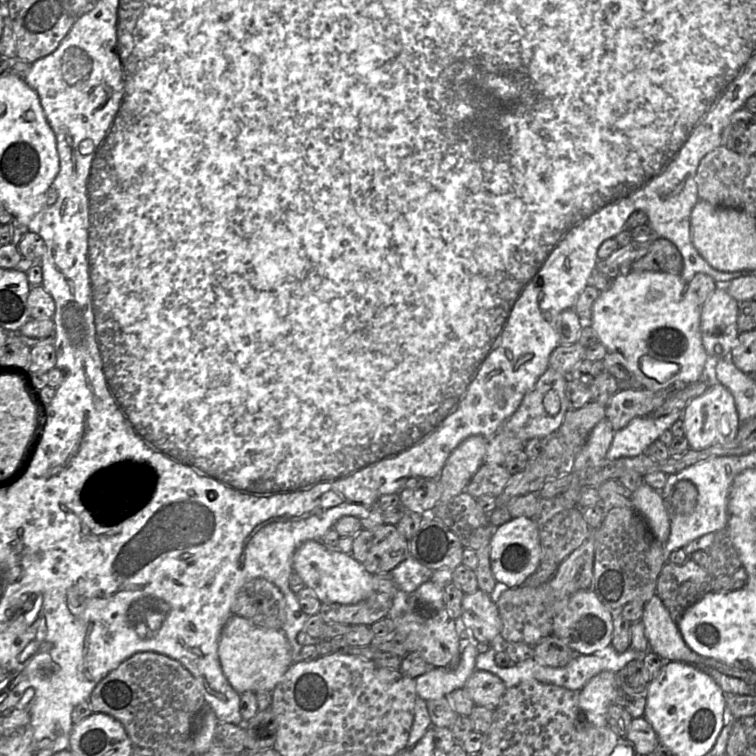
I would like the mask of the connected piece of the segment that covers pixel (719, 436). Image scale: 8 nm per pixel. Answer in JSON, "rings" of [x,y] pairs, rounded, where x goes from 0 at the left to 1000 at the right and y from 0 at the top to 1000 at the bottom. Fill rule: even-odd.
{"rings":[[[954,507],[940,511],[930,522],[917,526],[903,541],[906,578],[918,595],[948,587],[962,587],[972,581],[979,566],[976,545],[968,520]]]}

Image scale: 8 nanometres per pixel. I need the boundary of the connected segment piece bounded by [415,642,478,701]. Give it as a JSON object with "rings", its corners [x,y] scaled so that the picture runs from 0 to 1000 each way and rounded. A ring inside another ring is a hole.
{"rings":[[[620,851],[610,864],[606,880],[601,885],[574,882],[549,897],[553,922],[562,927],[593,921],[598,914],[612,910],[616,901],[630,886],[630,854]]]}

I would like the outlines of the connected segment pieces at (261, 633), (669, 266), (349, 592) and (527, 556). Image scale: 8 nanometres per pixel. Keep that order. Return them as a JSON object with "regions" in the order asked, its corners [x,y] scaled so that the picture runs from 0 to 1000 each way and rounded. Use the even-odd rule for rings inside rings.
{"regions":[[[[306,813],[292,835],[288,868],[298,896],[317,918],[324,914],[361,914],[389,877],[386,858],[374,833],[345,831],[315,813]]],[[[868,313],[858,332],[837,348],[836,358],[865,358],[899,364],[903,356],[903,341],[886,317]]],[[[423,714],[403,716],[393,725],[388,735],[388,755],[429,799],[471,799],[496,783],[493,761],[478,745],[464,733],[439,728]]],[[[681,684],[657,697],[648,713],[648,749],[664,778],[683,778],[708,757],[716,743],[713,701],[704,685]]]]}

